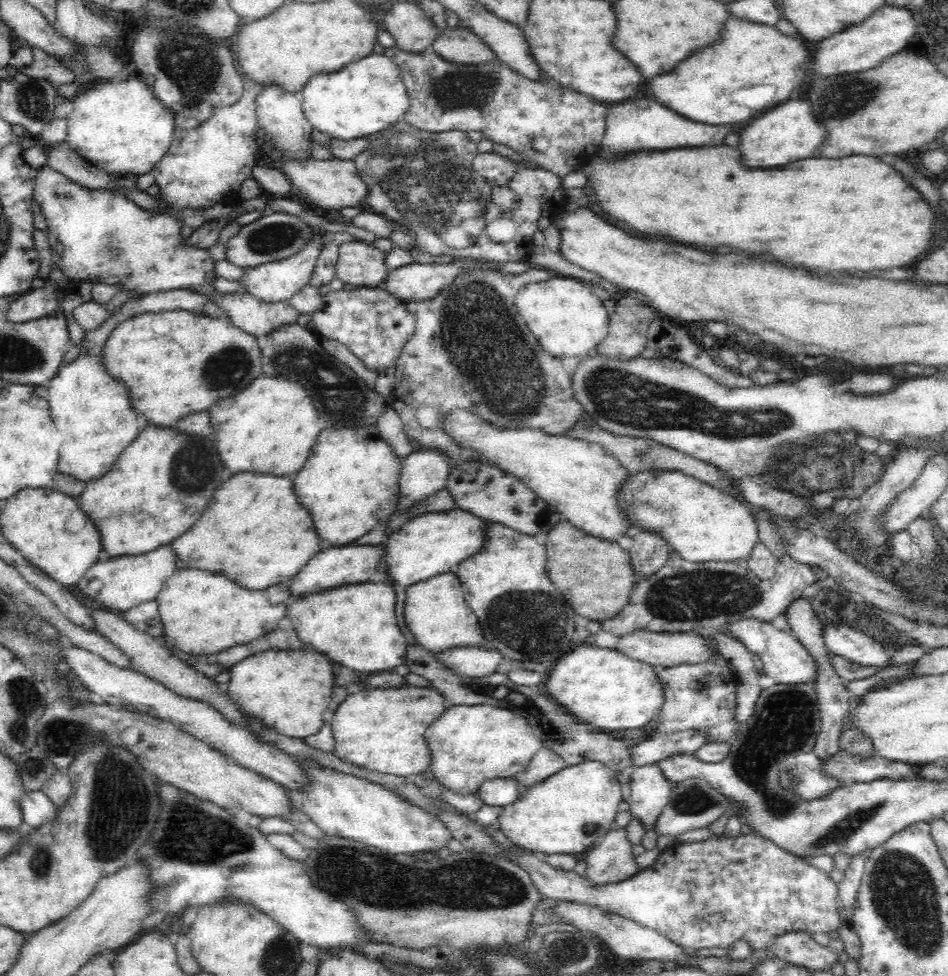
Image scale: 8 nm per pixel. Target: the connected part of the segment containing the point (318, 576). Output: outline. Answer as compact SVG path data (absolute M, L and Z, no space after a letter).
M344 545L318 551L301 569L295 574L295 579L290 588L292 597L306 596L311 593L320 593L338 589L344 584L354 584L374 580L374 574L378 572L378 564L385 560L385 545Z

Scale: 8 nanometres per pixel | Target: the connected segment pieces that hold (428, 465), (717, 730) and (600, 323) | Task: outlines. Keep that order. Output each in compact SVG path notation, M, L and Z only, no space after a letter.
M428 448L416 450L401 459L397 510L410 508L414 502L425 500L426 496L444 489L450 464L444 452Z
M716 653L708 662L702 664L679 664L666 668L656 668L656 674L660 679L664 691L664 702L659 712L660 724L657 730L670 734L683 730L704 731L706 743L732 742L742 722L735 720L737 686L735 674L732 672L729 662Z
M552 278L526 284L518 290L515 306L544 351L558 359L584 358L609 334L610 317L604 302L576 278Z

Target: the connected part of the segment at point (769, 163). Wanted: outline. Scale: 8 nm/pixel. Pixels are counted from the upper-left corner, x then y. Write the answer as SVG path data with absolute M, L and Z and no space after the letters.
M786 100L754 118L740 132L742 162L752 168L774 168L810 158L818 150L818 144L822 144L822 128L818 128L818 120L810 116L810 104L806 104L806 100Z

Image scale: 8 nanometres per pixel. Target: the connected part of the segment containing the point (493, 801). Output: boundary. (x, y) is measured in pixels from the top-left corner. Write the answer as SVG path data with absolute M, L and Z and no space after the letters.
M516 777L491 778L476 788L476 794L483 805L506 807L522 796L523 788L518 786Z

